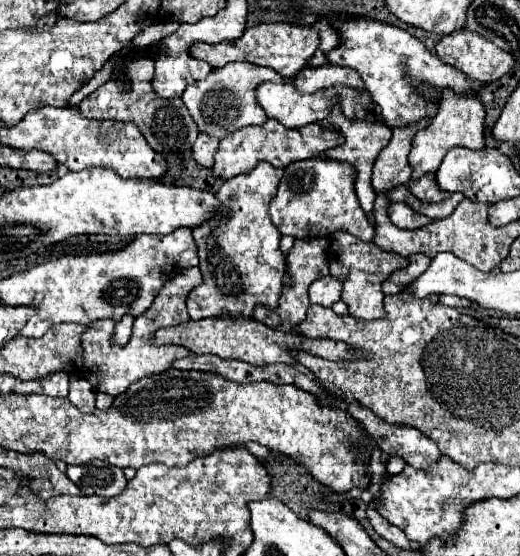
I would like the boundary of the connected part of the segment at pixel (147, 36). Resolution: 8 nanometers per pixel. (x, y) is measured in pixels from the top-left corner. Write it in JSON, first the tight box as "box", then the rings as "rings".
{"box":[132,21,180,47],"rings":[[[176,21],[154,23],[154,25],[146,27],[146,29],[132,41],[132,45],[136,45],[136,47],[148,47],[148,45],[154,45],[154,43],[158,43],[160,39],[164,39],[164,37],[176,33],[178,27],[180,27],[180,23],[176,23]]]}

